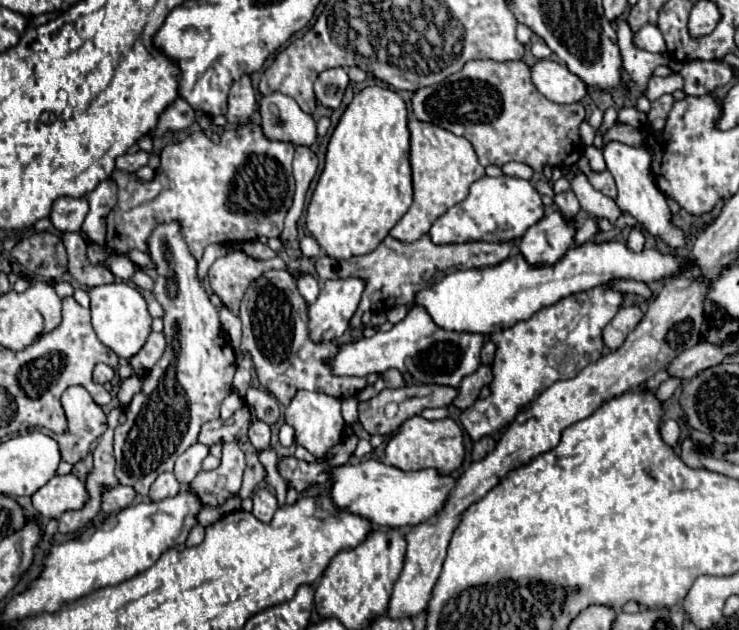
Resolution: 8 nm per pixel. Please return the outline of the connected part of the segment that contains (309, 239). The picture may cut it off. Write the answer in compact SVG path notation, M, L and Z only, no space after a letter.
M303 236L301 238L301 252L303 252L303 256L307 256L307 258L315 258L315 256L319 256L319 252L321 252L321 246L317 244L317 240L313 238L313 236Z

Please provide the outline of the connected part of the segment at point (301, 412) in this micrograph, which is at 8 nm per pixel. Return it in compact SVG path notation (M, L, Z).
M307 390L297 392L297 396L285 408L285 422L295 430L295 442L315 456L323 456L331 446L339 444L345 428L345 420L341 416L341 400L321 392Z

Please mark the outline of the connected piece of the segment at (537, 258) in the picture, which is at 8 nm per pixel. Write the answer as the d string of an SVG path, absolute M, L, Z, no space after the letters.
M559 210L543 216L519 240L519 250L529 264L555 264L573 244L575 222L565 220Z

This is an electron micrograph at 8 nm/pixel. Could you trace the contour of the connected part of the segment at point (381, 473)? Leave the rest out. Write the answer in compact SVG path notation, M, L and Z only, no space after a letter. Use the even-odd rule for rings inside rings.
M289 456L279 462L279 474L297 492L307 490L313 482L329 484L331 498L339 508L365 516L375 526L389 526L389 528L417 526L421 522L431 520L443 508L449 492L455 488L455 478L451 474L441 474L435 468L403 472L375 458L369 458L355 466L329 468L325 462L309 464Z

